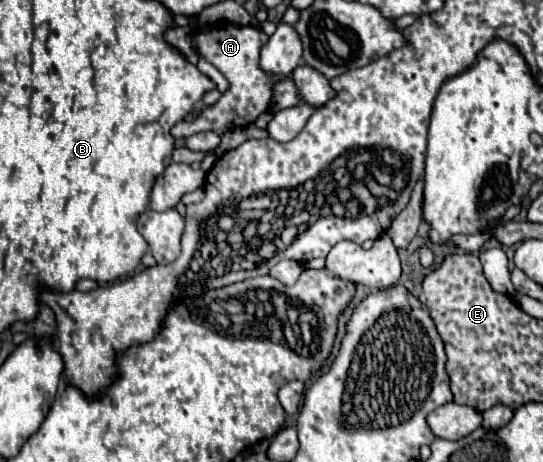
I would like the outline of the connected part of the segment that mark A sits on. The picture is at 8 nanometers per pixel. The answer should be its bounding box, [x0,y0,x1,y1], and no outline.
[171,21,283,139]

